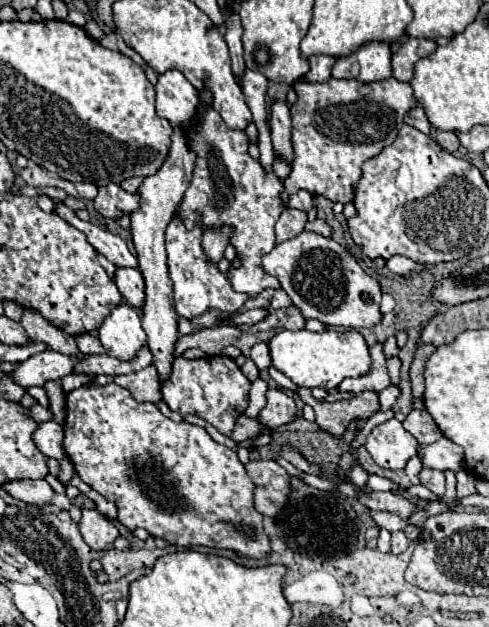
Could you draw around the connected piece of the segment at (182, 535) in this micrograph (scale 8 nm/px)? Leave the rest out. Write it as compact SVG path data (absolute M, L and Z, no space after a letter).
M116 383L104 387L80 387L66 395L64 449L76 467L76 475L118 507L118 521L130 531L142 527L178 547L204 545L264 559L270 555L270 539L264 533L262 515L254 509L254 483L248 479L238 455L216 443L202 427L174 423L154 403L136 403Z

